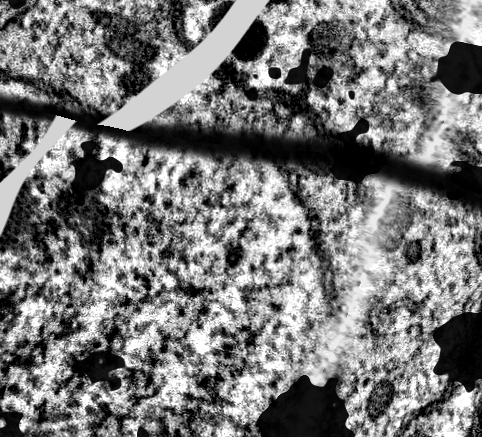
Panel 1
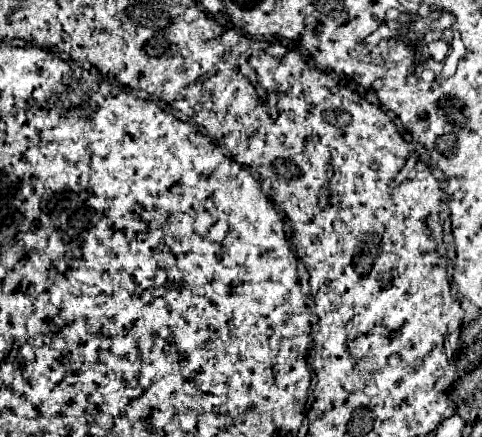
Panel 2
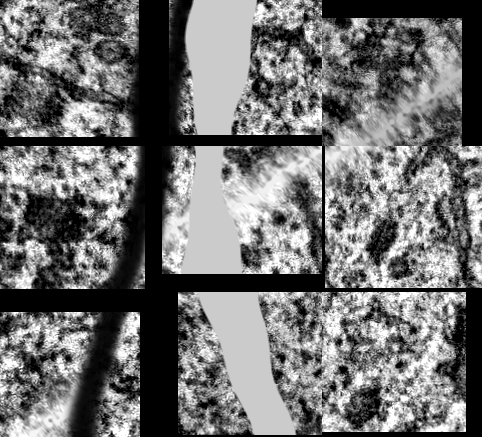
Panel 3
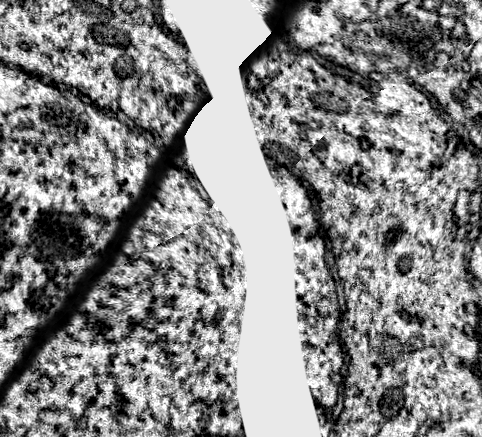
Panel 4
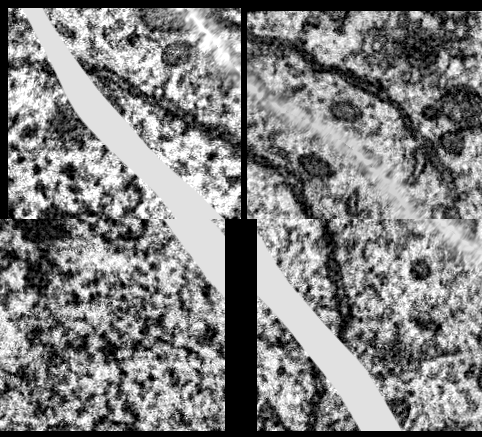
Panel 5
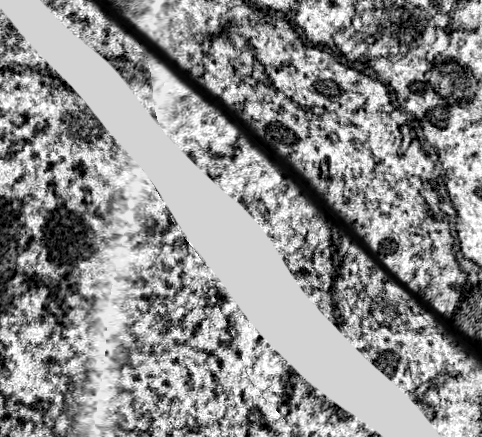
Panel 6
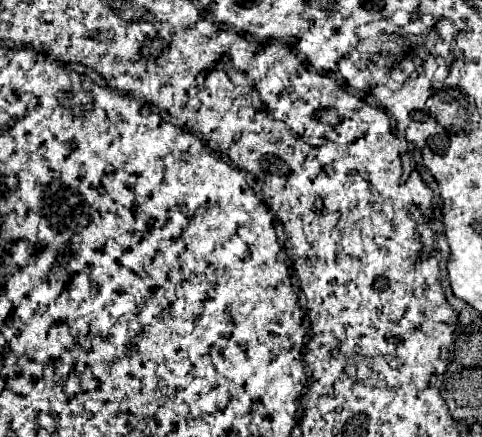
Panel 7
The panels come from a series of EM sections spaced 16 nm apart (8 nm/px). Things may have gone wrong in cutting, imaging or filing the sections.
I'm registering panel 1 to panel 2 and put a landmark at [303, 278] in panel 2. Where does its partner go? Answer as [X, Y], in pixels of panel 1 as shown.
[325, 280]

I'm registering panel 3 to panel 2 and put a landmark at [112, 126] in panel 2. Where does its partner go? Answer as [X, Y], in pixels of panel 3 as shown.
[83, 129]

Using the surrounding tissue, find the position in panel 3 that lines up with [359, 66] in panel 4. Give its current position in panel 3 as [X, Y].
[340, 99]

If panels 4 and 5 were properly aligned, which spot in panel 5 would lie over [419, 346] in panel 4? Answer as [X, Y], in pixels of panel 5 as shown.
[431, 354]

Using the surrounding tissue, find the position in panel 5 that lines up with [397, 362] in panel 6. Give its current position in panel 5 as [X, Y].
[405, 412]

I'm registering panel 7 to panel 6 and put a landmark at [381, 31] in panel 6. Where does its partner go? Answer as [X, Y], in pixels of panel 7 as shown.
[384, 58]

